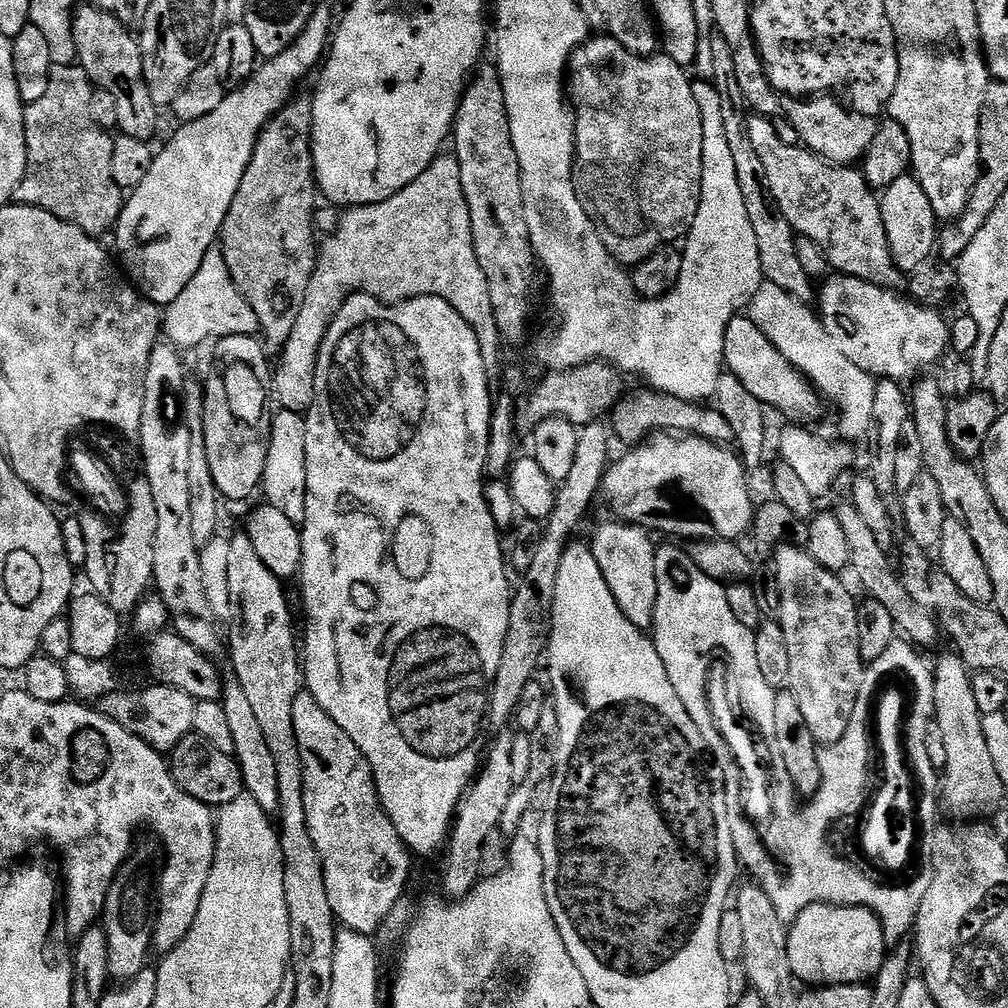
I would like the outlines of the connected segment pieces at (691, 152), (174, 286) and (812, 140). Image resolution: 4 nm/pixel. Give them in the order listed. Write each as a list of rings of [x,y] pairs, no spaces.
[[[603,34],[593,35],[572,53],[570,79],[566,84],[576,118],[576,161],[572,167],[572,181],[576,187],[578,202],[582,202],[606,250],[624,266],[638,265],[659,248],[675,245],[676,239],[679,241],[686,237],[695,215],[698,214],[699,199],[702,197],[702,113],[698,110],[697,99],[691,90],[693,81],[684,72],[687,71],[666,55],[636,56],[623,48],[618,41]]]
[[[324,6],[317,7],[310,22],[306,22],[306,30],[302,30],[302,34],[287,50],[265,59],[251,78],[225,94],[220,105],[211,114],[206,114],[206,118],[180,124],[177,132],[169,138],[168,145],[153,155],[150,174],[146,174],[146,179],[138,187],[131,189],[114,229],[116,248],[120,251],[119,263],[141,296],[158,306],[167,306],[174,302],[178,294],[189,285],[194,274],[198,273],[207,252],[220,239],[226,214],[230,214],[234,194],[238,194],[238,186],[242,186],[242,174],[246,174],[246,166],[250,166],[254,146],[264,132],[264,127],[293,99],[297,91],[295,88],[312,71],[312,75],[317,71],[330,47],[333,32],[334,16],[332,20],[331,10]]]
[[[820,94],[815,98],[788,98],[783,101],[782,114],[798,130],[800,144],[808,151],[821,156],[829,164],[852,166],[863,161],[878,127],[875,116],[864,116],[844,108],[831,95]]]

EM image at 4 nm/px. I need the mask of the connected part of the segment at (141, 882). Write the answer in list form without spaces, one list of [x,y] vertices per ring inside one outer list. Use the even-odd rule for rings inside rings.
[[[140,838],[133,843],[132,852],[124,859],[124,865],[118,870],[104,903],[102,927],[110,950],[108,974],[116,982],[127,982],[142,974],[142,970],[150,964],[148,952],[153,951],[152,932],[156,929],[158,889],[166,853],[159,839],[148,839],[152,840]]]

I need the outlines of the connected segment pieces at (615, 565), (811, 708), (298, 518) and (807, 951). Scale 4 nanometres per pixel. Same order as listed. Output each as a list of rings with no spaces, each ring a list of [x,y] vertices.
[[[611,522],[604,524],[590,539],[590,547],[594,554],[594,562],[598,562],[598,570],[602,570],[602,578],[606,578],[606,586],[610,586],[610,594],[614,594],[614,602],[618,602],[618,610],[634,622],[634,626],[645,630],[651,629],[654,622],[654,610],[658,602],[658,578],[656,577],[656,557],[658,549],[645,529],[635,524]]]
[[[789,542],[777,548],[774,553],[774,571],[781,592],[781,608],[778,623],[782,626],[782,634],[786,634],[786,651],[790,658],[790,674],[787,691],[798,698],[798,707],[806,718],[806,726],[810,726],[810,734],[814,734],[817,745],[836,744],[846,734],[846,726],[850,726],[850,718],[854,714],[854,702],[858,702],[858,690],[862,690],[862,678],[866,662],[862,658],[862,650],[858,642],[858,610],[857,597],[848,593],[846,585],[840,581],[837,573],[826,570],[809,554],[807,547],[799,543]]]
[[[280,408],[273,415],[262,496],[263,492],[263,499],[282,510],[290,522],[303,525],[306,518],[306,419],[301,413]]]
[[[811,904],[798,914],[798,918],[793,920],[788,928],[788,953],[790,954],[790,970],[793,977],[804,986],[827,986],[830,984],[868,984],[875,980],[878,970],[882,966],[886,955],[886,945],[884,943],[884,931],[880,925],[880,920],[870,910],[865,908],[855,908],[854,906],[838,906],[837,904]]]

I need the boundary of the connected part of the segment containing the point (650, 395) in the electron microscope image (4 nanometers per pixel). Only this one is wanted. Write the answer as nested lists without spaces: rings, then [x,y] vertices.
[[[647,386],[639,387],[633,392],[632,389],[625,391],[619,402],[612,407],[610,413],[611,431],[614,433],[615,439],[617,441],[620,439],[624,446],[639,445],[657,432],[701,436],[725,446],[733,443],[734,430],[730,430],[730,422],[726,422],[726,418],[722,418],[722,414],[714,406],[679,400],[670,394],[657,392],[656,389]]]

